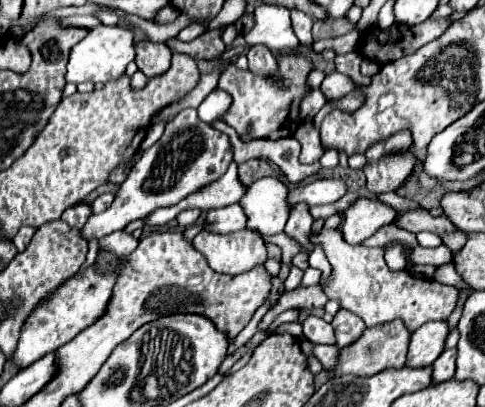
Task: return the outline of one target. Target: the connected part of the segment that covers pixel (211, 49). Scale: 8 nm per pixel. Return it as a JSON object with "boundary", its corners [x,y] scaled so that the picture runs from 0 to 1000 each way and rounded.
{"boundary":[[[454,71],[425,76],[425,86],[416,86],[416,96],[400,96],[392,106],[375,106],[371,96],[351,96],[346,101],[346,115],[355,125],[384,130],[396,145],[425,145],[425,150],[445,145],[466,120],[466,111],[454,101]]]}

